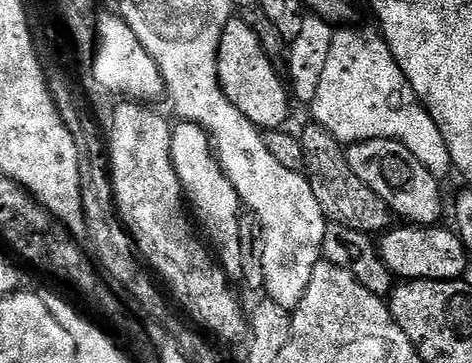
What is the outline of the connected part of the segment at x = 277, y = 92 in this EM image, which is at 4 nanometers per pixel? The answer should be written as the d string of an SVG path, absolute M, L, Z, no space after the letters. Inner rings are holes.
M232 18L225 26L219 43L219 85L224 94L261 130L279 130L284 127L291 112L292 97L284 77L279 77L277 69L271 65L259 36L239 18ZM284 82L284 85L283 85Z

